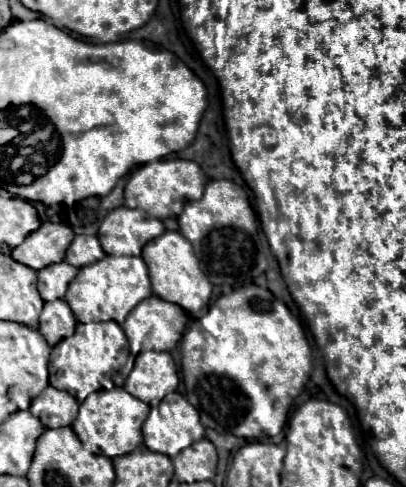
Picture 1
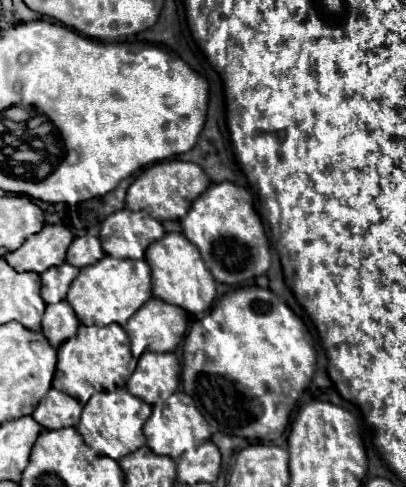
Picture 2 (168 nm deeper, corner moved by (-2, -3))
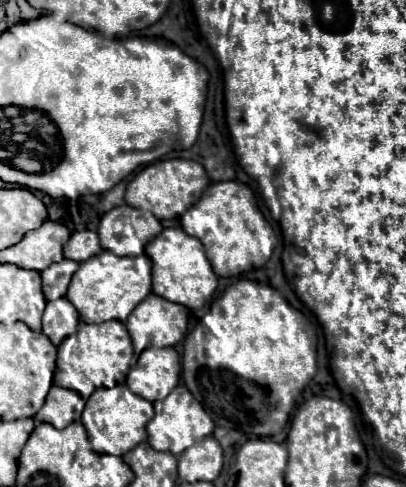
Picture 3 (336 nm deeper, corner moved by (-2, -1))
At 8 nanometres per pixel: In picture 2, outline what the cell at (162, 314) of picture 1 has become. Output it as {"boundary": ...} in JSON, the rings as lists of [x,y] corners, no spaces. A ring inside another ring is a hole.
{"boundary":[[[151,297],[125,325],[133,357],[140,357],[143,351],[175,351],[185,337],[187,319],[189,315],[181,307]]]}

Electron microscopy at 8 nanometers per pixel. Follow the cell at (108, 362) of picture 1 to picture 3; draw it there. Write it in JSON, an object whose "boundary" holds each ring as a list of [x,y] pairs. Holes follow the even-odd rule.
{"boundary":[[[105,321],[105,323],[79,323],[77,333],[67,337],[57,347],[57,369],[53,375],[53,385],[73,389],[83,399],[99,387],[115,387],[125,383],[125,377],[131,369],[133,361],[133,345],[131,337],[121,321]]]}

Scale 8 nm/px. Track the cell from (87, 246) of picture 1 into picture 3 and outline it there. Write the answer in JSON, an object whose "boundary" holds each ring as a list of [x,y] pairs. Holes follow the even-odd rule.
{"boundary":[[[77,231],[71,235],[71,239],[67,241],[67,245],[63,247],[63,253],[67,259],[73,261],[87,261],[89,257],[101,253],[101,245],[99,245],[99,237],[95,231]]]}

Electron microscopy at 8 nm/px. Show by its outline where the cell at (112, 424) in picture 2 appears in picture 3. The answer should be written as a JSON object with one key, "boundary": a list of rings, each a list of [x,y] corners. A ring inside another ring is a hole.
{"boundary":[[[115,385],[113,389],[105,389],[105,387],[97,389],[87,399],[81,423],[87,429],[93,451],[107,453],[107,455],[125,455],[135,445],[139,445],[147,439],[145,425],[153,415],[155,415],[153,405],[147,399],[131,393],[127,389],[127,385]]]}

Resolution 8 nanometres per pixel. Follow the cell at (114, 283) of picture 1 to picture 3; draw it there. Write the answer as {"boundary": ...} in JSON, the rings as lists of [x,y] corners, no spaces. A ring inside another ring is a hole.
{"boundary":[[[111,251],[81,263],[79,271],[71,279],[67,299],[75,305],[85,323],[103,323],[109,319],[125,321],[129,313],[151,293],[151,261],[145,255],[117,257]]]}

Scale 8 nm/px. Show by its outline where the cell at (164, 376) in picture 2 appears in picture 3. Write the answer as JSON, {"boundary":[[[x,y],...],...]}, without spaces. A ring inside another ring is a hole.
{"boundary":[[[147,347],[127,375],[127,387],[147,399],[165,399],[181,379],[179,355],[173,347]]]}

